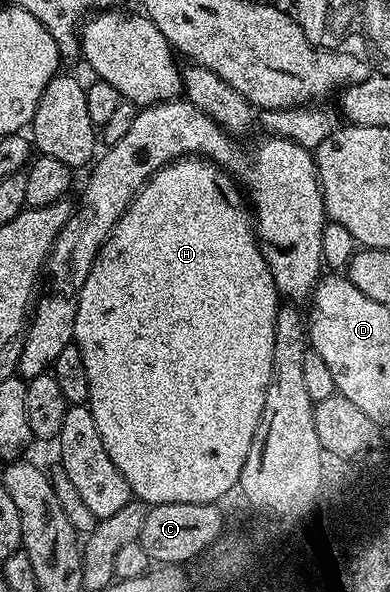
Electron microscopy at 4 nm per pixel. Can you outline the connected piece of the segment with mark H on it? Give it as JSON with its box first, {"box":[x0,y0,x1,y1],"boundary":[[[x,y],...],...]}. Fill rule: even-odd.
{"box":[73,156,280,507],"boundary":[[[187,156],[179,158],[176,162],[169,162],[167,166],[156,171],[154,175],[142,186],[140,193],[132,199],[130,206],[120,216],[120,220],[112,228],[112,232],[106,237],[106,243],[98,249],[98,254],[94,257],[92,268],[88,272],[88,280],[84,280],[84,288],[80,288],[78,293],[78,307],[76,308],[76,324],[74,325],[73,345],[80,348],[80,356],[84,356],[84,368],[88,372],[88,384],[90,385],[89,408],[92,412],[92,420],[96,420],[96,430],[100,432],[100,440],[104,440],[104,448],[108,456],[112,456],[112,464],[120,468],[124,480],[128,480],[130,493],[139,502],[145,502],[151,507],[166,504],[204,504],[205,502],[217,503],[218,498],[222,498],[230,489],[237,487],[241,480],[241,470],[248,460],[249,446],[256,436],[256,428],[262,419],[264,412],[265,390],[268,388],[270,377],[272,376],[273,366],[273,333],[276,332],[276,316],[280,305],[280,295],[276,284],[272,280],[272,272],[264,260],[262,250],[258,246],[258,236],[254,232],[252,225],[252,214],[249,209],[242,207],[244,194],[238,191],[238,186],[226,175],[227,171],[223,167],[207,160],[202,156]]]}

